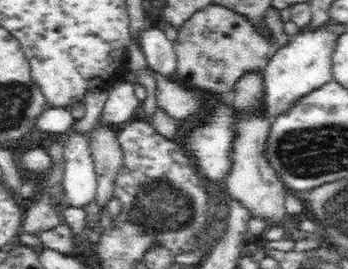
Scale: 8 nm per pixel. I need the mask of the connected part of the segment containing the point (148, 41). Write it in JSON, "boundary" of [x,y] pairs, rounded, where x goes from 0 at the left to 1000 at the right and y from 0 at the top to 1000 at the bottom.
{"boundary":[[[454,104],[422,108],[405,145],[405,175],[420,230],[443,271],[494,290],[506,271],[509,204],[497,156],[477,141],[477,126]]]}

